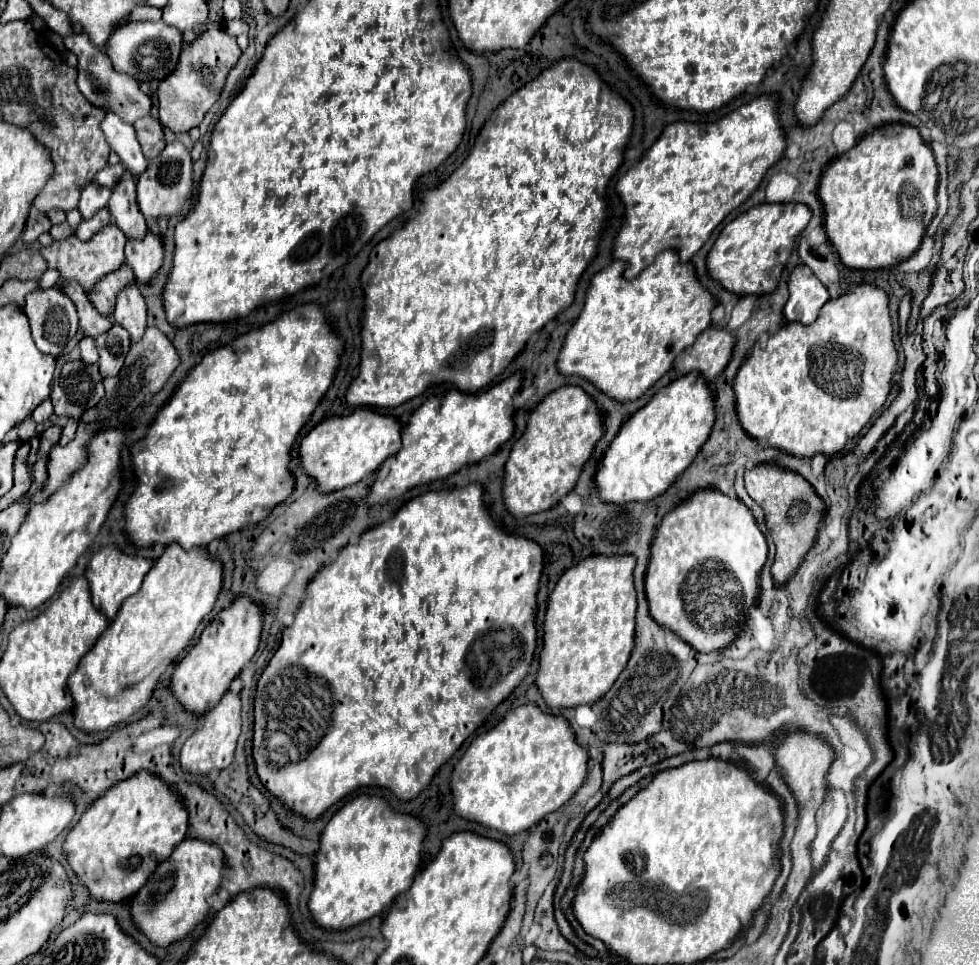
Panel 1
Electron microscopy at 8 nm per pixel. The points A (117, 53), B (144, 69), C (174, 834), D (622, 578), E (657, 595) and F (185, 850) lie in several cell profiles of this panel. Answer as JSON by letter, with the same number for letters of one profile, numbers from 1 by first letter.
{"A":1,"B":1,"C":2,"D":3,"E":4,"F":5}

